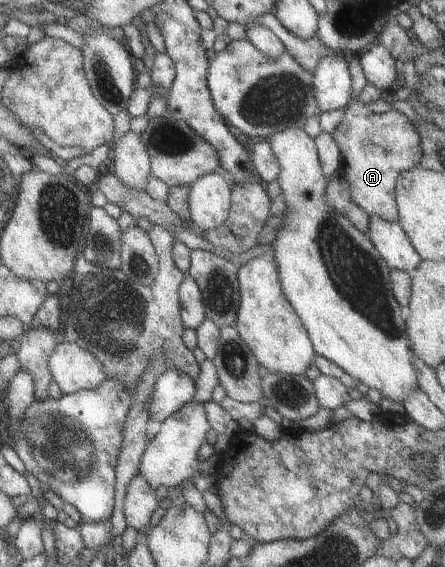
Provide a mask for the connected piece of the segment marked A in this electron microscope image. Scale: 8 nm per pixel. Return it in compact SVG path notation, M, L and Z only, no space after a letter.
M352 101L342 113L331 137L341 154L340 174L348 183L352 202L366 212L368 218L397 220L395 184L398 175L418 166L421 146L415 126L394 109L383 113L371 112L367 105Z

